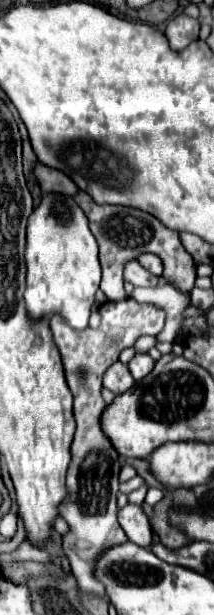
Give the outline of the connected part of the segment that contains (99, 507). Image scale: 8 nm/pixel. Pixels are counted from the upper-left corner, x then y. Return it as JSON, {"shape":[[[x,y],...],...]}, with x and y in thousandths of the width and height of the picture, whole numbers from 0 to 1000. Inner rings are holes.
{"shape":[[[631,485],[584,488],[509,488],[472,498],[472,530],[453,537],[397,533],[388,540],[332,540],[294,533],[276,520],[238,520],[248,556],[276,566],[304,618],[341,641],[341,673],[360,686],[350,712],[332,722],[332,754],[313,767],[313,813],[285,820],[285,839],[322,852],[332,865],[294,872],[294,894],[332,914],[341,937],[360,943],[369,963],[407,969],[491,972],[491,953],[444,940],[444,924],[463,904],[556,885],[584,885],[603,875],[584,872],[575,859],[547,849],[547,800],[556,800],[556,738],[528,719],[472,699],[472,673],[500,663],[472,644],[472,618],[491,602],[556,585],[575,566],[603,566],[640,556],[650,546],[696,543],[734,546],[771,527],[771,504],[724,494],[659,494]]]}

